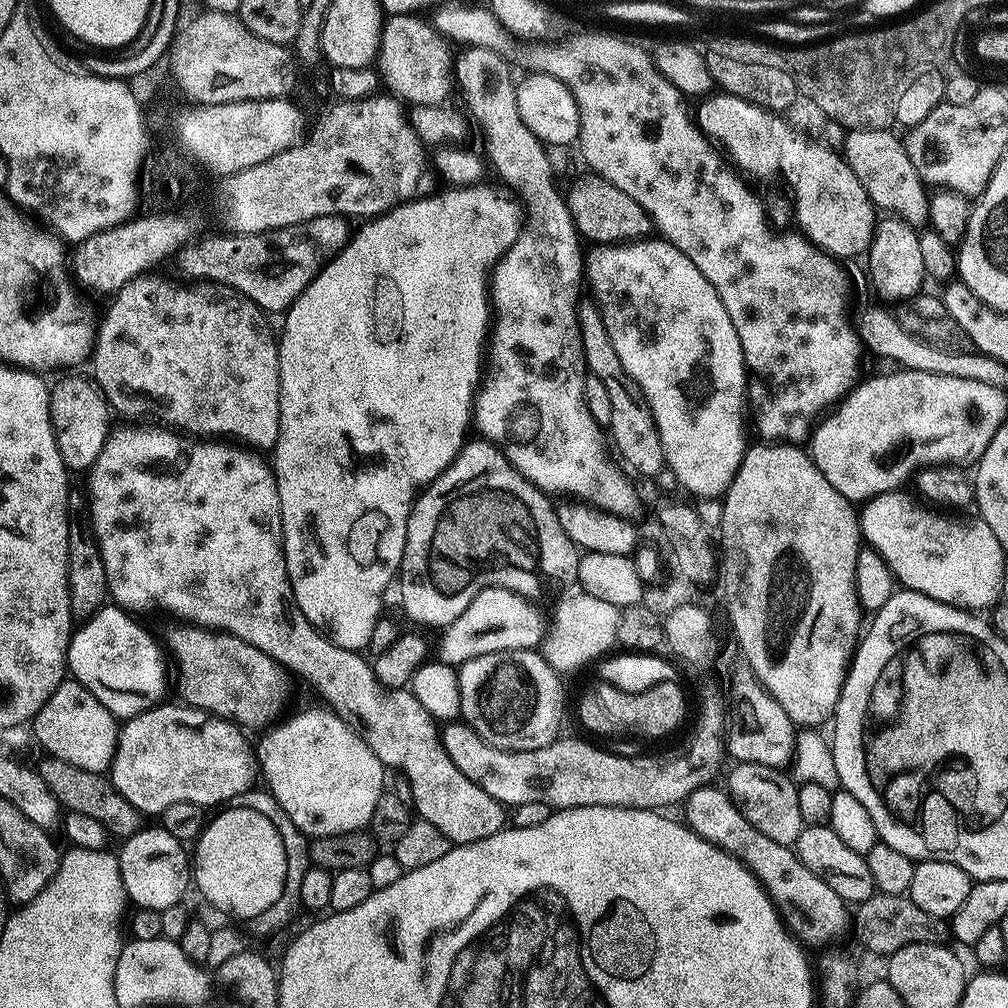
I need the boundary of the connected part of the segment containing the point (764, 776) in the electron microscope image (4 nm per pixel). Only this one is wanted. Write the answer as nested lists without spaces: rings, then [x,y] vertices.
[[[741,763],[735,767],[728,776],[726,791],[734,806],[742,810],[742,818],[746,818],[750,826],[762,830],[762,834],[766,834],[766,838],[771,838],[773,842],[795,845],[798,834],[802,834],[806,826],[798,808],[799,787],[796,781],[784,768]]]

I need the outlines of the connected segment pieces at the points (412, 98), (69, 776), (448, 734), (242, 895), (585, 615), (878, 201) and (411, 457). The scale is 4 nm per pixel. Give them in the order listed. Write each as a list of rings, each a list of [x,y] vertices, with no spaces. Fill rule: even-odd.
[[[416,14],[389,15],[385,19],[384,29],[380,31],[380,51],[378,53],[380,68],[378,67],[378,72],[383,83],[389,84],[389,91],[401,101],[412,106],[417,104],[440,106],[447,98],[448,91],[453,91],[454,88],[454,52],[451,52],[453,49],[450,47],[449,41],[439,36],[425,19],[422,21],[418,17],[420,16]]]
[[[45,755],[43,759],[44,761],[38,764],[40,777],[42,782],[46,782],[46,786],[50,786],[50,794],[54,794],[61,809],[87,814],[89,818],[95,818],[97,822],[102,822],[109,837],[116,839],[117,836],[117,841],[120,842],[140,831],[142,813],[134,806],[130,806],[130,802],[126,802],[126,798],[122,798],[122,794],[116,792],[116,787],[107,775],[82,770],[78,766],[70,766],[70,762],[62,762],[50,755]]]
[[[448,722],[443,725],[439,733],[441,744],[450,762],[470,778],[490,798],[505,806],[515,806],[522,802],[546,802],[553,810],[565,808],[581,808],[582,806],[618,806],[619,808],[642,808],[646,800],[643,796],[651,793],[653,788],[646,783],[647,772],[656,772],[655,759],[644,761],[642,757],[619,756],[616,752],[603,752],[584,740],[564,740],[557,738],[552,743],[542,746],[538,750],[522,750],[521,752],[507,752],[490,742],[486,742],[468,724],[463,722]]]
[[[225,807],[216,817],[209,819],[204,825],[202,834],[194,841],[196,856],[190,860],[190,876],[194,881],[194,888],[204,895],[208,904],[213,904],[220,912],[228,916],[237,916],[240,920],[251,922],[258,914],[262,914],[284,893],[284,875],[286,874],[286,854],[282,850],[282,838],[263,814],[249,808]]]
[[[577,591],[576,596],[568,596],[562,604],[562,612],[556,628],[544,638],[542,655],[557,673],[572,672],[583,664],[599,661],[605,654],[617,647],[618,618],[620,609],[613,604],[604,604],[602,598]]]
[[[877,128],[851,129],[845,133],[842,155],[877,209],[897,215],[910,225],[920,226],[929,219],[930,196],[909,158],[905,143],[891,132]]]
[[[452,186],[447,190],[449,192],[441,196],[421,195],[406,200],[384,215],[361,223],[364,225],[349,235],[348,243],[320,269],[306,290],[298,294],[283,317],[284,329],[278,332],[280,433],[276,447],[270,452],[270,464],[276,473],[288,581],[308,621],[333,644],[349,648],[351,652],[368,648],[371,631],[382,612],[384,591],[391,584],[393,587],[400,570],[406,546],[406,526],[417,496],[456,461],[466,443],[464,435],[468,432],[468,424],[470,428],[474,420],[474,401],[486,364],[486,345],[490,340],[490,273],[510,250],[522,227],[521,205],[507,195],[501,200],[490,200],[480,208],[480,186]]]

